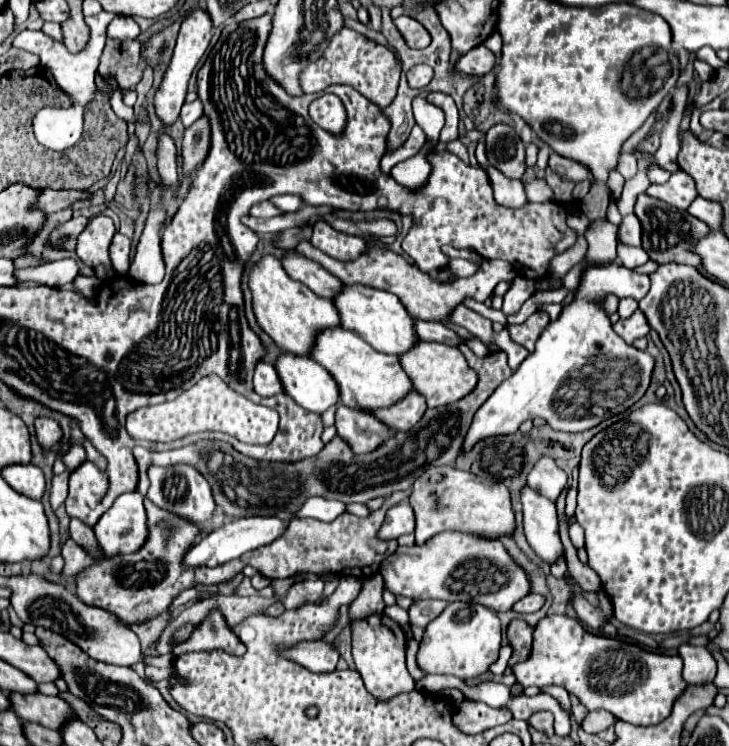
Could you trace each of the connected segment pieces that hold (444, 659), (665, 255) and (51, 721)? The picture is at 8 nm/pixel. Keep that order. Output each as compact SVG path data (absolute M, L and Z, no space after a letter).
M454 602L426 626L424 638L418 650L418 664L426 674L454 674L470 680L484 674L490 664L498 660L502 640L502 624L494 610L480 604Z
M640 194L634 206L634 214L638 216L640 224L642 224L642 248L646 250L646 254L650 256L650 260L654 260L656 264L686 264L686 266L700 266L698 256L688 252L688 246L694 244L698 238L702 238L702 234L706 234L708 226L690 216L686 210L678 210L668 206L662 200L650 198L648 194Z
M10 692L8 698L10 708L22 722L36 722L42 726L50 726L52 730L60 730L60 726L72 712L72 708L60 696L44 696L40 692L34 694Z

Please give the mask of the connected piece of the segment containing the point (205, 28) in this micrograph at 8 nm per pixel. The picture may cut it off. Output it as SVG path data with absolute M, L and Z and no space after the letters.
M194 10L188 20L182 22L182 28L180 28L180 34L178 34L178 40L176 40L176 46L174 46L174 54L172 54L172 60L168 64L168 70L162 78L162 84L160 88L156 90L156 96L154 96L154 110L156 110L156 116L158 120L162 122L162 128L166 130L168 126L172 126L178 116L180 116L180 108L186 100L186 92L188 92L188 80L196 68L196 64L200 62L200 58L204 56L208 44L210 44L210 38L212 38L212 26L210 26L210 16L204 12L204 10Z

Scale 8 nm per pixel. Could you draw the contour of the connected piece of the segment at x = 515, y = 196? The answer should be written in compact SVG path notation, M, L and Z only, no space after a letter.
M488 168L488 178L490 178L492 188L494 188L494 200L500 206L522 208L528 202L520 180L514 182L510 178L504 178L504 174L498 174L498 170L494 170L494 168Z

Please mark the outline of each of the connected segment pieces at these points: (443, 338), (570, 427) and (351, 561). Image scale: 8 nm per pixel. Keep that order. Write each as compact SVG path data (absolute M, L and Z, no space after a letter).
M414 318L414 332L422 340L436 340L440 344L462 344L464 338L454 334L450 328L446 328L442 322L426 322Z
M620 260L584 266L574 300L562 306L558 320L550 322L540 334L536 350L474 414L464 452L486 436L512 434L524 420L536 416L544 418L554 430L584 432L636 404L650 384L654 358L626 344L612 330L602 302L610 294L616 298L630 296L640 300L648 294L648 288L648 275L628 270Z
M402 490L398 494L392 494L386 504L372 512L368 518L358 518L354 514L342 514L338 516L334 522L320 522L314 518L302 518L302 520L292 520L286 534L282 534L282 538L278 538L278 542L272 542L266 548L258 548L252 550L250 554L244 554L242 558L230 560L222 566L216 568L206 568L200 566L194 570L194 586L212 586L212 584L222 584L228 582L230 578L234 578L238 572L242 572L244 566L254 566L264 578L268 580L282 580L282 578L290 578L302 572L310 572L310 574L320 574L322 570L330 570L342 576L354 576L360 580L372 578L374 574L378 574L380 564L394 554L394 550L398 548L396 540L380 540L378 538L378 530L384 522L384 514L390 506L406 500L410 496L410 490Z

